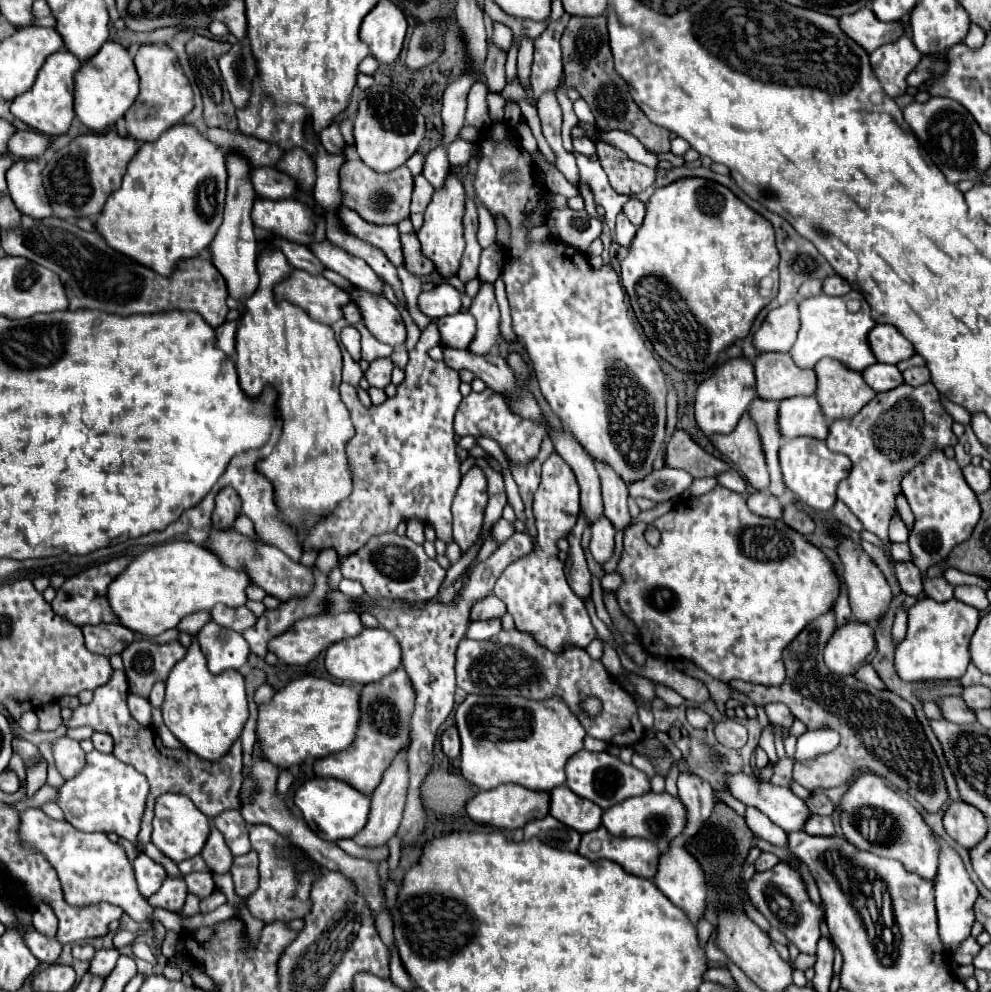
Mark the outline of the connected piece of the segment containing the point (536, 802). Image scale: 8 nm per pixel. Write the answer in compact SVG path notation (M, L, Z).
M512 784L498 786L496 790L478 792L472 800L468 800L466 812L468 812L468 818L476 824L516 830L516 828L526 826L530 820L544 818L548 814L548 794L528 792L528 790L524 790L524 786L512 786Z

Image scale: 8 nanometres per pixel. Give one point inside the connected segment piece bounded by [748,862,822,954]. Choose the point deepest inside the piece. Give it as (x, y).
(779, 893)

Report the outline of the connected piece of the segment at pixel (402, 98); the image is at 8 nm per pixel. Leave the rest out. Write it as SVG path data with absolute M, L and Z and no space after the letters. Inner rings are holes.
M374 84L364 92L354 120L354 148L366 166L376 172L390 172L402 166L418 150L424 132L424 116L404 92L380 84Z

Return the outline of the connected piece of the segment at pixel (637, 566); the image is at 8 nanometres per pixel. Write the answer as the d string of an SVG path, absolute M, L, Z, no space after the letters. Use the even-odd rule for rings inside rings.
M716 486L712 492L702 494L698 498L686 498L680 500L680 506L676 504L668 514L660 516L654 520L654 526L660 530L660 544L658 546L650 546L644 540L644 530L646 524L638 522L634 526L630 526L624 532L624 554L618 562L618 572L624 576L624 586L620 590L616 590L616 598L620 602L620 608L634 620L634 624L640 630L640 640L642 646L648 654L652 656L664 656L664 658L690 658L698 668L702 668L704 672L708 672L710 676L714 676L716 680L722 682L730 682L730 680L744 680L750 684L762 684L762 686L780 686L780 682L786 680L786 672L784 672L784 662L782 662L782 652L784 648L796 638L796 634L800 634L804 630L804 626L808 626L812 620L816 620L818 616L830 612L840 596L840 578L836 574L834 564L826 558L826 554L810 544L800 532L792 530L790 526L786 526L786 522L782 520L772 520L772 518L762 518L758 514L752 514L744 502L744 496L738 492L732 492L724 486Z

